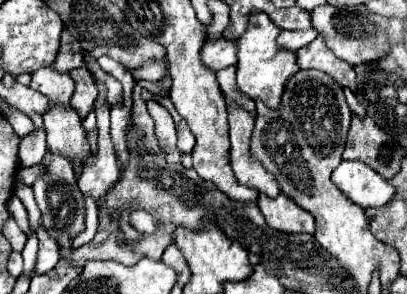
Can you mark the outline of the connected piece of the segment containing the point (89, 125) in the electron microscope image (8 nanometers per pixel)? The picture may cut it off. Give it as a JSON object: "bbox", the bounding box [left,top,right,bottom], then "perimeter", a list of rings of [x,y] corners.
{"bbox":[83,110,97,148],"perimeter":[[[91,110],[91,112],[87,114],[87,118],[83,120],[83,128],[85,128],[85,132],[87,132],[89,146],[95,148],[95,144],[97,144],[97,124],[95,124],[95,112],[93,112],[93,110]]]}

